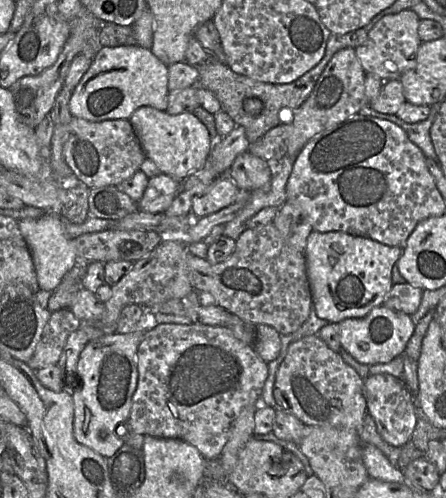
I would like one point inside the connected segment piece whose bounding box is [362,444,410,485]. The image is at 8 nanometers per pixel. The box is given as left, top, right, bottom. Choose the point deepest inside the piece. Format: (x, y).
(377, 465)

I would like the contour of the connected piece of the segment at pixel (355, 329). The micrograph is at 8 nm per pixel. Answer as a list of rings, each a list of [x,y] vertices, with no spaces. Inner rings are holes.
[[[384,305],[374,307],[362,317],[347,318],[338,324],[341,347],[359,363],[367,365],[387,363],[396,356],[402,355],[415,328],[410,315],[397,312]]]

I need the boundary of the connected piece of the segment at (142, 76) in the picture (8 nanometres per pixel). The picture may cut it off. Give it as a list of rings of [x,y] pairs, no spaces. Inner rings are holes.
[[[138,45],[102,47],[72,92],[70,113],[73,117],[97,122],[129,119],[142,106],[165,111],[169,96],[168,68],[150,49]]]

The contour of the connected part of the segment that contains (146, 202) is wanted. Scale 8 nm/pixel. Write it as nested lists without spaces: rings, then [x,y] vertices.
[[[163,173],[150,178],[143,196],[137,202],[138,211],[153,214],[165,212],[172,204],[179,186],[179,179]]]

